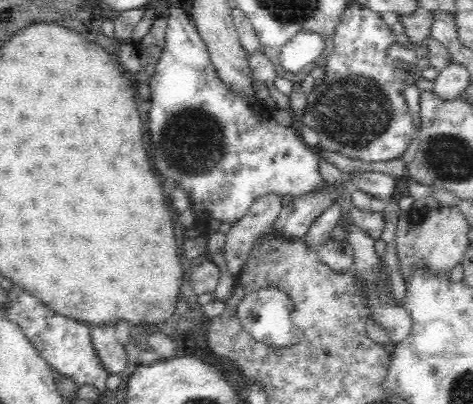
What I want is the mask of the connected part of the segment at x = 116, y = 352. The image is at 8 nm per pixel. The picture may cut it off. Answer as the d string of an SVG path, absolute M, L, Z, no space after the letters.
M114 325L91 327L90 334L94 353L108 374L122 372L127 365L127 354L124 345L116 338Z

